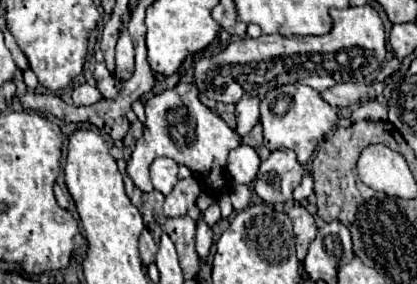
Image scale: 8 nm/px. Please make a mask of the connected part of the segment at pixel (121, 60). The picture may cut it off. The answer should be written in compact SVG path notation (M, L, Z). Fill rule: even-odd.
M121 31L119 41L117 41L117 55L115 55L115 61L117 61L115 77L117 79L127 81L133 75L133 55L135 55L135 49L131 43L131 35L127 31Z

